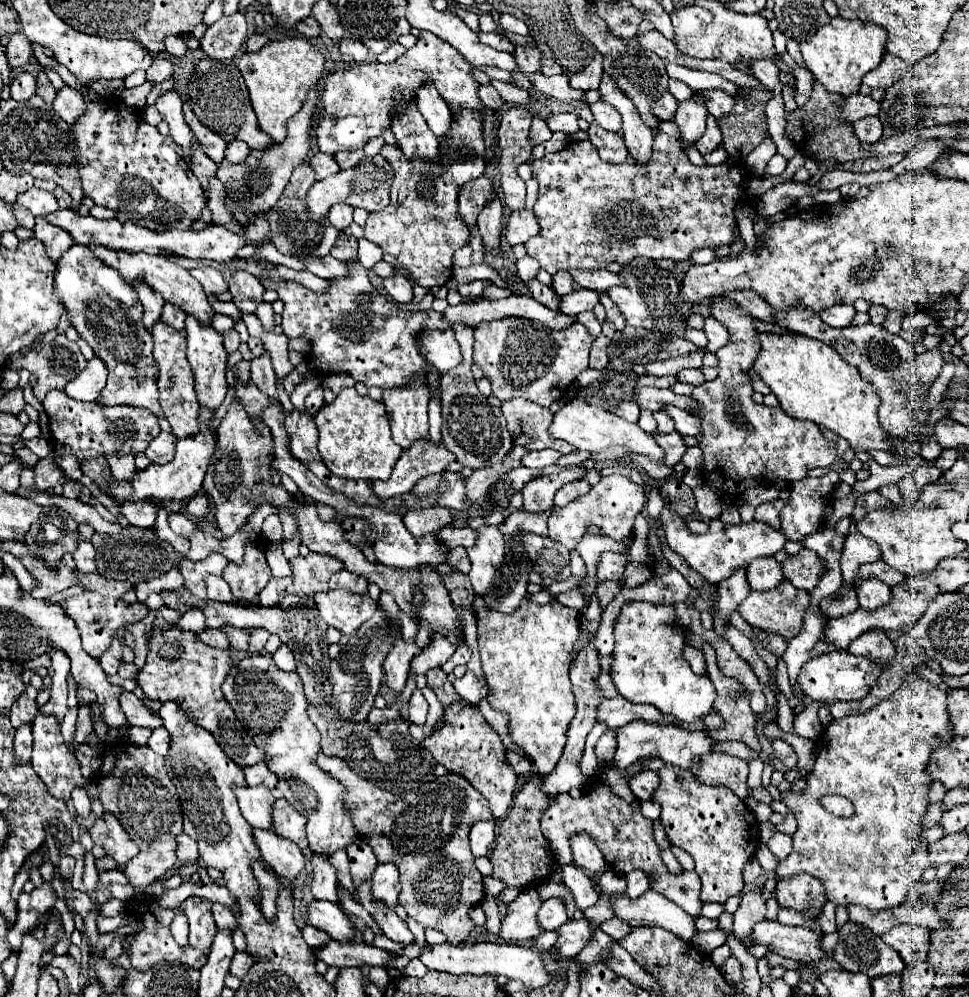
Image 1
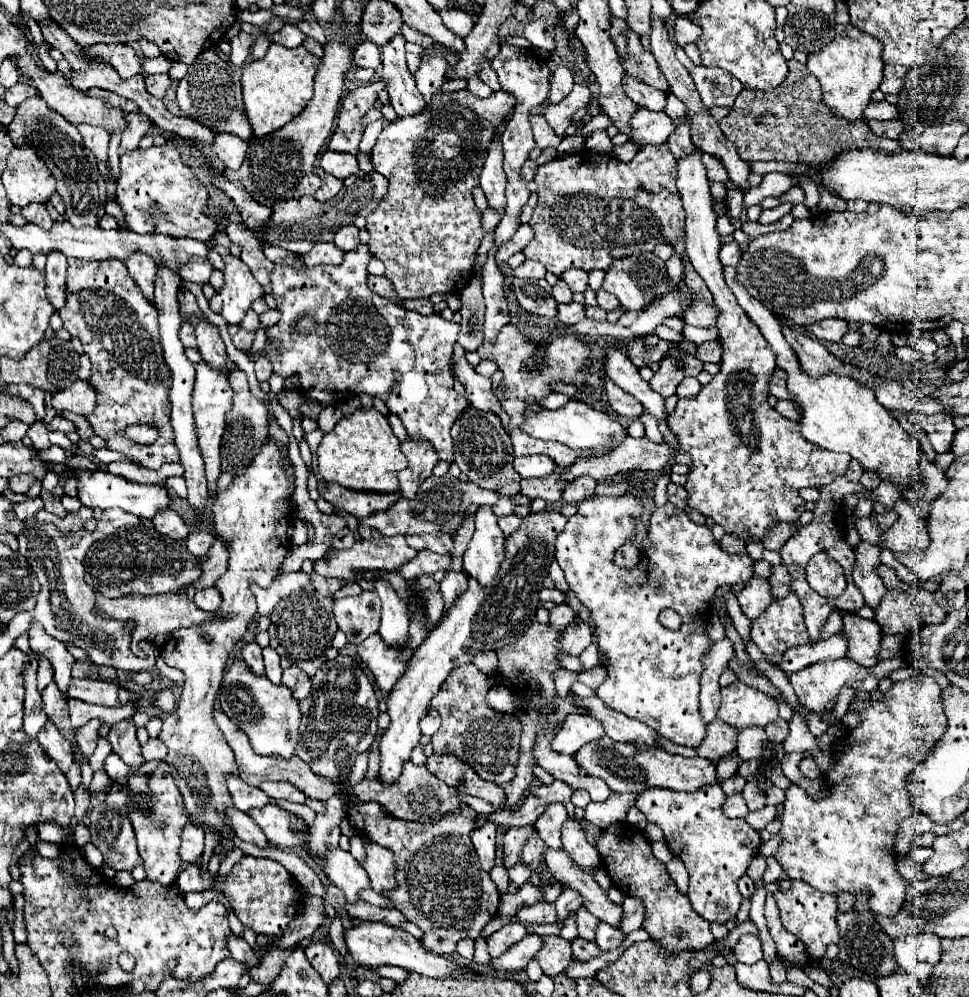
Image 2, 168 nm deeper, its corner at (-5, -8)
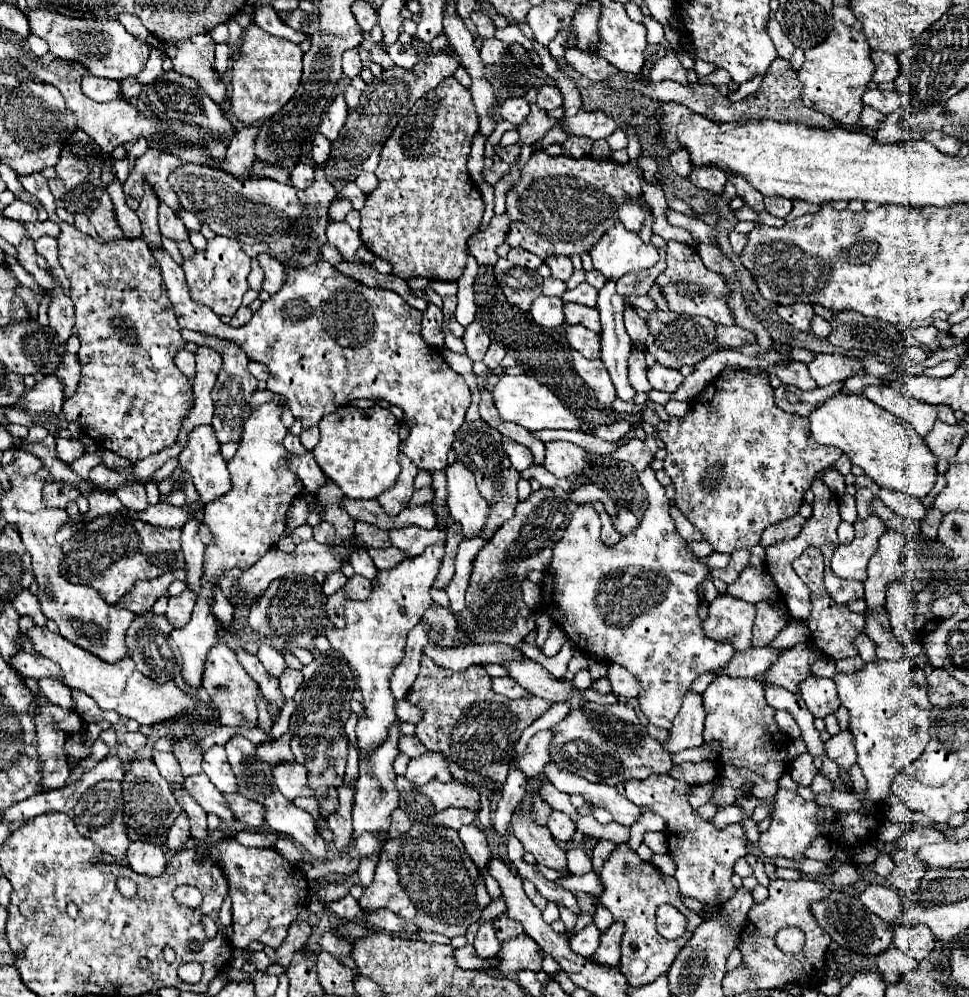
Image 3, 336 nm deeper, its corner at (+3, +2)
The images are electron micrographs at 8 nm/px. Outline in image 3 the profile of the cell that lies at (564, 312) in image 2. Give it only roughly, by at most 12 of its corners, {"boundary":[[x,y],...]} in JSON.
{"boundary":[[539,295],[531,305],[537,325],[557,327],[565,321],[563,299]]}

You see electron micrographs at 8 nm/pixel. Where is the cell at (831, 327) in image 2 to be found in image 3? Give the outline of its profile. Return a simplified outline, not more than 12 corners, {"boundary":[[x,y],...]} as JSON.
{"boundary":[[795,303],[777,307],[789,325],[801,331],[811,329],[813,305]]}

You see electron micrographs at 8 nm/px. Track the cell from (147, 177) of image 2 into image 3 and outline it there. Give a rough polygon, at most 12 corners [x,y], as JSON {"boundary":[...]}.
{"boundary":[[149,147],[135,159],[123,193],[139,207],[145,183],[179,213],[169,175],[185,165],[173,153]]}

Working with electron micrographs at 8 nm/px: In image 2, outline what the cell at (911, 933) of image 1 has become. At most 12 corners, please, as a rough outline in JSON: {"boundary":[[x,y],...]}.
{"boundary":[[933,933],[899,937],[895,959],[919,981],[931,975],[941,955]]}

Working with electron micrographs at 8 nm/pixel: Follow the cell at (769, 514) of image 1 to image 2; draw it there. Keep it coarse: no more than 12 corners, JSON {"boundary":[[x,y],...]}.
{"boundary":[[781,523],[767,533],[763,547],[779,551],[797,525]]}

